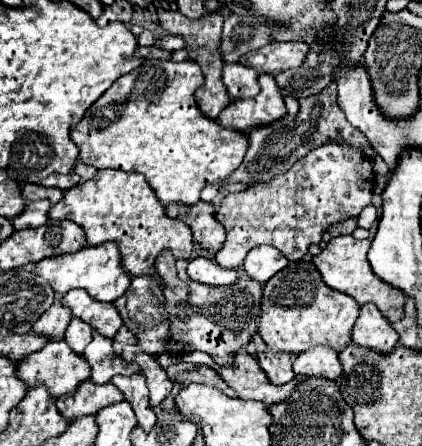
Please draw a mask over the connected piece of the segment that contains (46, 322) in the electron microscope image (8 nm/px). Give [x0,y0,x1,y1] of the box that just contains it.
[33,295,73,339]

